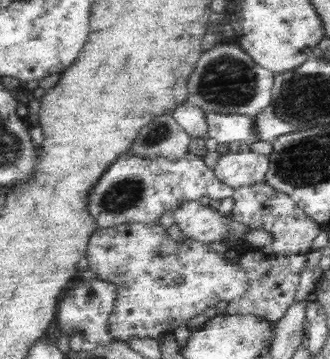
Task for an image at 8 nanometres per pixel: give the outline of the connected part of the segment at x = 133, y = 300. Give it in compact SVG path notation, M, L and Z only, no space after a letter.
M123 223L109 228L97 228L87 246L86 258L89 270L95 272L97 278L114 283L117 287L114 309L107 319L107 332L121 341L128 341L129 337L157 339L167 333L173 334L178 326L187 326L191 317L204 314L220 302L238 299L248 289L247 277L235 261L230 262L225 256L212 253L209 244L193 239L185 238L178 244L161 224Z

